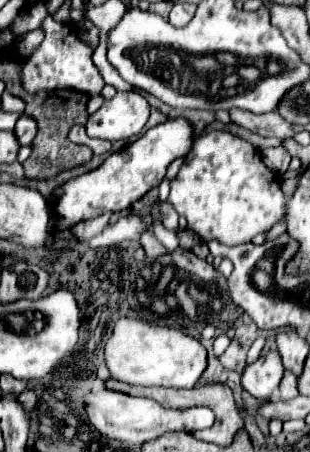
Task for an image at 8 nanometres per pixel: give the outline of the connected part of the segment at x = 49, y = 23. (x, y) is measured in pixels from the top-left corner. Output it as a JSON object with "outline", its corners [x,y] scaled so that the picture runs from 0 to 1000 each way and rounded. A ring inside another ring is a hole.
{"outline":[[[148,38],[135,51],[148,86],[135,100],[71,139],[71,184],[97,206],[135,197],[265,197],[290,210],[310,210],[335,192],[335,175],[310,144],[297,139],[297,108],[252,86],[245,51],[181,51],[168,38]]]}

